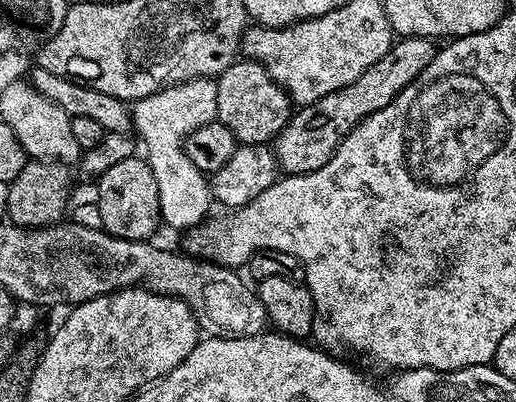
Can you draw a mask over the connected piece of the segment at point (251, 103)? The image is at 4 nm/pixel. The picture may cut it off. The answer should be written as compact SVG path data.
M239 59L216 78L217 120L221 121L240 144L261 145L272 142L293 114L293 104L281 87L257 61Z

